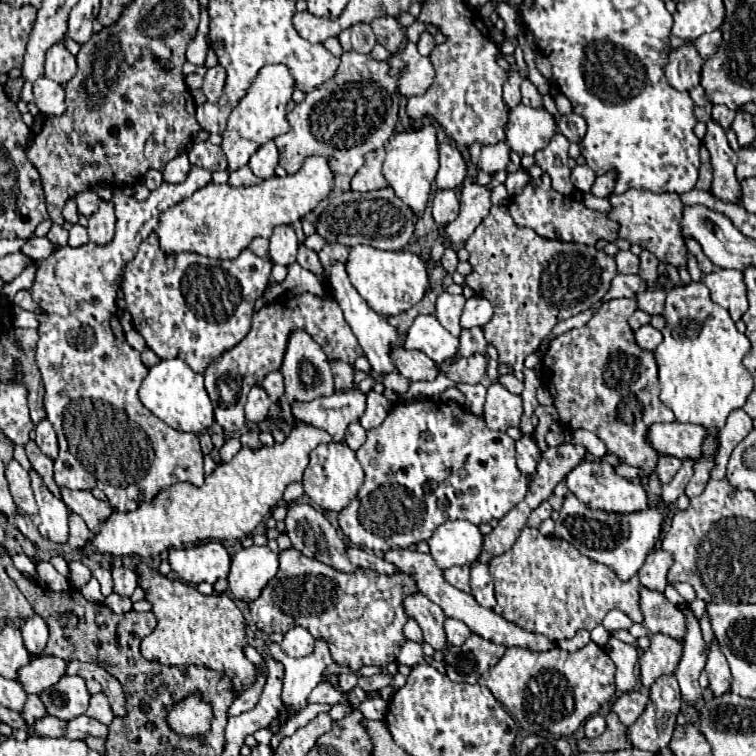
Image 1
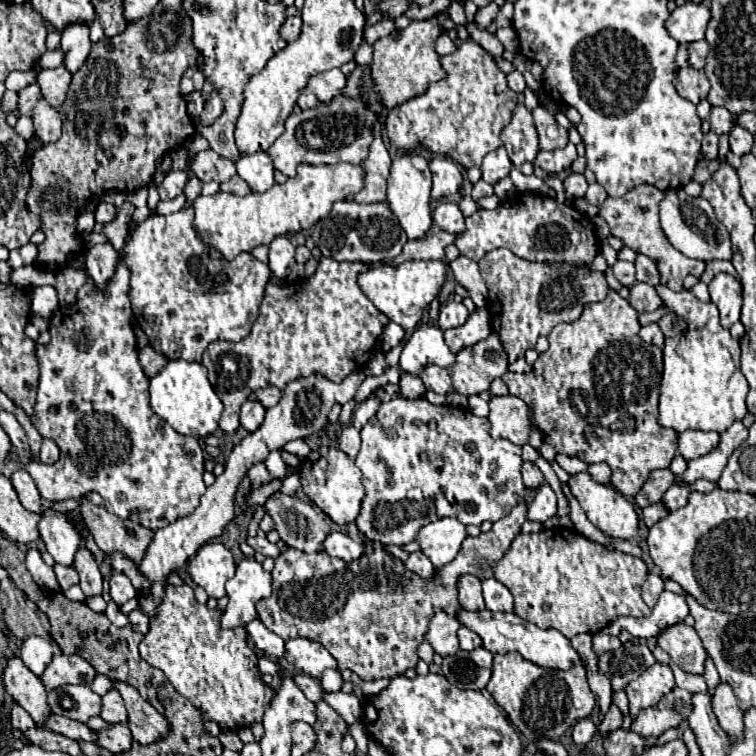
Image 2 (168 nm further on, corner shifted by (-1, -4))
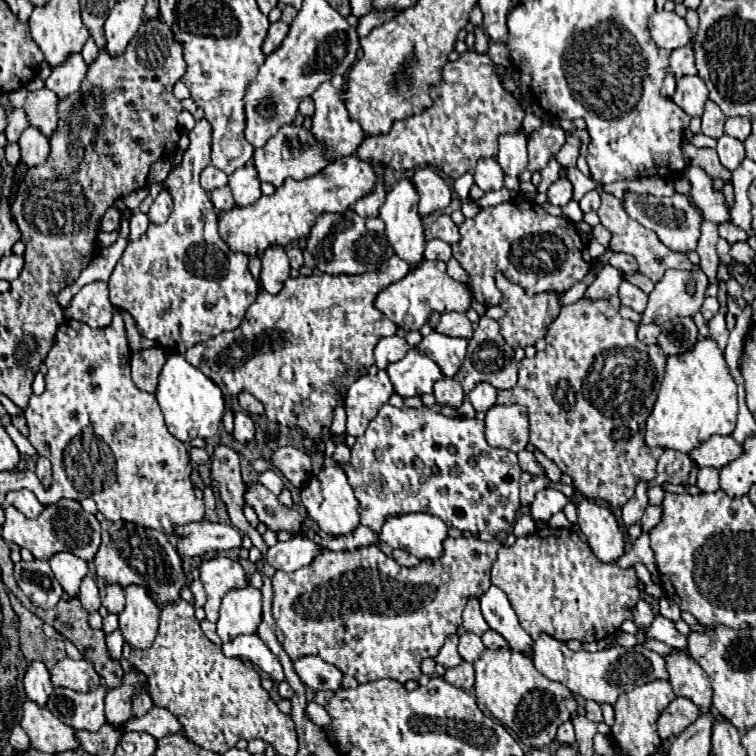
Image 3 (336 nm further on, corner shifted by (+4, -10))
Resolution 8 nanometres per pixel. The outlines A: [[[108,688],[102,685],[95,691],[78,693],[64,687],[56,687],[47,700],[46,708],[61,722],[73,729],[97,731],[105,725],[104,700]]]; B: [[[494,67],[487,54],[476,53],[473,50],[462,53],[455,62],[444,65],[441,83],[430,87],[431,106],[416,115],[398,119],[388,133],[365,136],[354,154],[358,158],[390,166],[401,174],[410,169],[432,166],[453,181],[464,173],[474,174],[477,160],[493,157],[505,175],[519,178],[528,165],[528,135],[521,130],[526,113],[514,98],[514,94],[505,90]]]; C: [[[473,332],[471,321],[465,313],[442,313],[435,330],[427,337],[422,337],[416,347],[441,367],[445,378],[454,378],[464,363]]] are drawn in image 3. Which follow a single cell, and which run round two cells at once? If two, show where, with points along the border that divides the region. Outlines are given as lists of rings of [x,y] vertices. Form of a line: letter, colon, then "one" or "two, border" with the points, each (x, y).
A: one
B: two, border (520, 129), (503, 133), (497, 139), (496, 157)
C: two, border (434, 330), (450, 336), (464, 337), (468, 340)

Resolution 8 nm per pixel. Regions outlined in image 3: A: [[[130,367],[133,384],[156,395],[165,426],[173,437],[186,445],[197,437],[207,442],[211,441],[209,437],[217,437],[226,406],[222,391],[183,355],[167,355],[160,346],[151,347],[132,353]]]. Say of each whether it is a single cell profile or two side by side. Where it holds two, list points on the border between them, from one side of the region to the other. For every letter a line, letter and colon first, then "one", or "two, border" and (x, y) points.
A: two, border (168, 355), (157, 377), (154, 393)

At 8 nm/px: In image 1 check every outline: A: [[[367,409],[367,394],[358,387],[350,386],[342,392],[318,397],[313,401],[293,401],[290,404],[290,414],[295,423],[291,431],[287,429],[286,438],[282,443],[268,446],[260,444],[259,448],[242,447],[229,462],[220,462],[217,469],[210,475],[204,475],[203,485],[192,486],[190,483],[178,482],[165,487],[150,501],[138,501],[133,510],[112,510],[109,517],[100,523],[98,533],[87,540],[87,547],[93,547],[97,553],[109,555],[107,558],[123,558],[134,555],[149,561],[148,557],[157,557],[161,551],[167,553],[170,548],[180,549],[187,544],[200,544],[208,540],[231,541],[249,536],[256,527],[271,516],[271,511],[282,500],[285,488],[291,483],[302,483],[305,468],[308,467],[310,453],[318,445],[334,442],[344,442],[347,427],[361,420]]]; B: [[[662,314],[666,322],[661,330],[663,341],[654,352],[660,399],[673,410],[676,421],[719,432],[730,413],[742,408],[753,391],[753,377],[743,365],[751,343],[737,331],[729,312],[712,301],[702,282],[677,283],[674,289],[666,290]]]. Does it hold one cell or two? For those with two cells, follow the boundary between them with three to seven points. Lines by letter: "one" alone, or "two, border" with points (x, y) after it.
A: two, border (295, 422), (302, 421), (322, 428), (334, 441)
B: one

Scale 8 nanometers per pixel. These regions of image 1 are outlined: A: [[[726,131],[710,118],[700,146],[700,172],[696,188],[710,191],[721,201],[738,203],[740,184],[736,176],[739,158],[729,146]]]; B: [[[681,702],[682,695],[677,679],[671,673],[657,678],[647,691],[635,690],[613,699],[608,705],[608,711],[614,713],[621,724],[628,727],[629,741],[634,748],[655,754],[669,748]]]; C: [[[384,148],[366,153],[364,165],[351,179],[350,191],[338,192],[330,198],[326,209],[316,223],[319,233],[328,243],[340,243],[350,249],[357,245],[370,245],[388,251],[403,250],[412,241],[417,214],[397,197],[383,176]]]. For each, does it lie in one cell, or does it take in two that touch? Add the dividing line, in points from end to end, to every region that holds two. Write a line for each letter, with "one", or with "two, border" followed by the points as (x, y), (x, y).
A: two, border (702, 144), (708, 150), (712, 169), (710, 190)
B: two, border (647, 691), (646, 704), (629, 727)
C: two, border (387, 184), (380, 188), (363, 192), (351, 190)

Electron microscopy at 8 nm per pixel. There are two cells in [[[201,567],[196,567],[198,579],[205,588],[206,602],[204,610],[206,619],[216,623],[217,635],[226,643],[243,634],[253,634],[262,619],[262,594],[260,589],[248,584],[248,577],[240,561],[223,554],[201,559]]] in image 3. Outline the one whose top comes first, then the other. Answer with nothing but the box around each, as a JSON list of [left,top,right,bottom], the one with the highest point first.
[[196,554,248,623],[216,584,261,644]]

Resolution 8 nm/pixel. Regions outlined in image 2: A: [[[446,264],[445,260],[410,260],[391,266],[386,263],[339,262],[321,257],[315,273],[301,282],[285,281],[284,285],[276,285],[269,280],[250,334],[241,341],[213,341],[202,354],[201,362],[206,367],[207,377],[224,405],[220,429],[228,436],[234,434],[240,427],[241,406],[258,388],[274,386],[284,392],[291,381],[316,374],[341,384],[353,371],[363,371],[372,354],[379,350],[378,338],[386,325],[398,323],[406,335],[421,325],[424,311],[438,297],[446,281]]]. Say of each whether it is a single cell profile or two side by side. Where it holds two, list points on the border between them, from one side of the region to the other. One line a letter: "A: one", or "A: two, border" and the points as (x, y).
A: two, border (371, 264), (367, 270), (362, 271), (358, 275), (357, 282), (363, 294), (390, 321)

